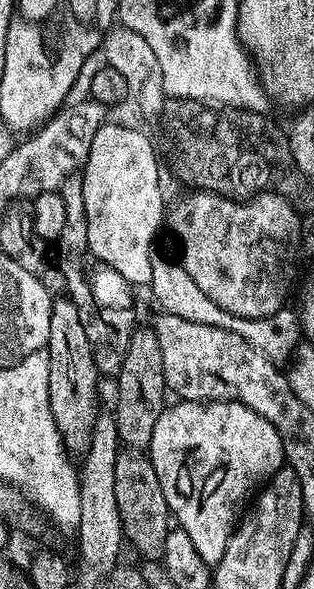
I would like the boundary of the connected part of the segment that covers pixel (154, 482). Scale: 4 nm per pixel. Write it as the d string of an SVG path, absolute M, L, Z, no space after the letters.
M121 450L114 462L114 498L118 498L118 514L124 527L124 539L133 544L148 562L163 557L166 534L170 527L170 513L166 506L166 494L162 494L162 482L154 474L154 466L140 450Z

